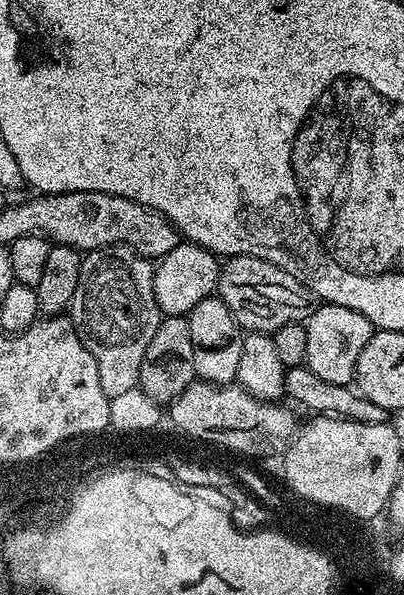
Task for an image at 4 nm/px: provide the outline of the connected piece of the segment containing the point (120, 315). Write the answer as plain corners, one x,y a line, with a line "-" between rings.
105,246
102,250
89,250
83,255
80,263
78,292
74,292
70,319
82,344
98,364
98,378
102,380
102,392
106,392
109,400
114,396
122,396
122,392
137,389
146,350
150,348
150,340
154,340
154,332
158,332
162,321
153,284
153,263
127,248

